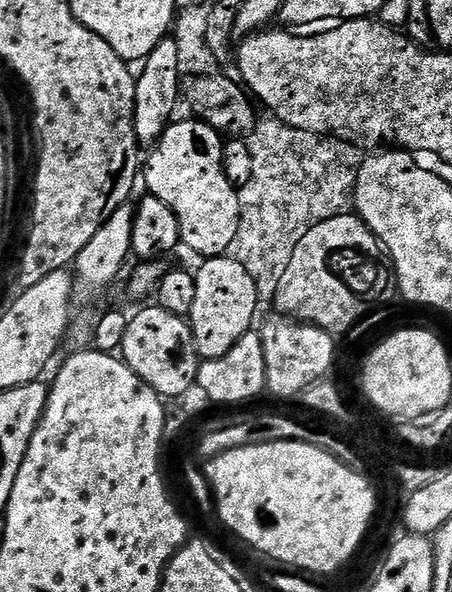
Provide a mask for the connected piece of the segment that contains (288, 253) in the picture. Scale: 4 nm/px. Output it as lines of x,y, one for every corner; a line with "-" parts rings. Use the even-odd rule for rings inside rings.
273,116
267,119
258,120
246,140
254,172
250,181
239,189
240,219
237,221
237,235
225,252
232,261
240,262
249,271
254,278
260,304
264,306
275,301
278,285
287,267
295,260
299,244
319,228
318,222
355,215
356,204
352,194
357,190
359,173
362,173
363,168
374,159
392,156
398,151
396,144
385,137
354,143
335,132
301,128
300,125
291,125
291,121
281,121

